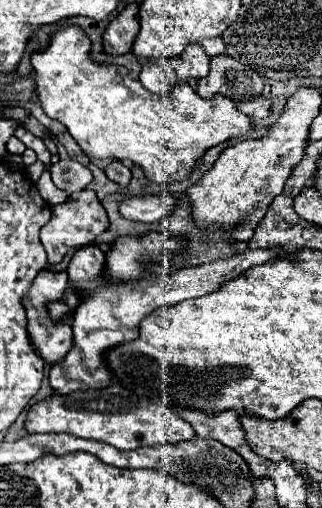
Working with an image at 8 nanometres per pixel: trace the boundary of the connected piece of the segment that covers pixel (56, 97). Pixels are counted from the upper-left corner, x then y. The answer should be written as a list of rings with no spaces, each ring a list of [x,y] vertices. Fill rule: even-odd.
[[[64,25],[52,33],[48,45],[40,51],[34,51],[32,57],[34,79],[36,79],[36,93],[42,103],[42,109],[50,119],[60,121],[66,125],[68,133],[76,139],[82,151],[92,159],[118,159],[124,163],[140,165],[146,175],[154,183],[170,183],[182,181],[190,175],[194,163],[214,145],[242,137],[250,127],[252,119],[238,111],[232,99],[222,95],[214,95],[210,99],[202,99],[190,83],[178,83],[172,93],[166,97],[158,97],[156,93],[148,91],[140,81],[134,81],[126,67],[98,63],[92,57],[92,41],[88,39],[86,31],[78,25]]]

